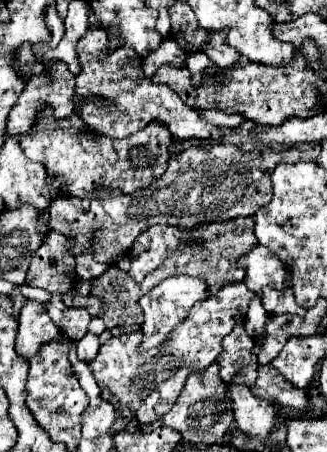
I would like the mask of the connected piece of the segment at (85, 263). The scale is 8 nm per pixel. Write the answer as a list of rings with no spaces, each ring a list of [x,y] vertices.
[[[81,253],[81,255],[75,255],[75,273],[79,279],[87,281],[87,279],[97,279],[99,275],[103,275],[107,271],[107,263],[99,263],[95,261],[93,253]]]

